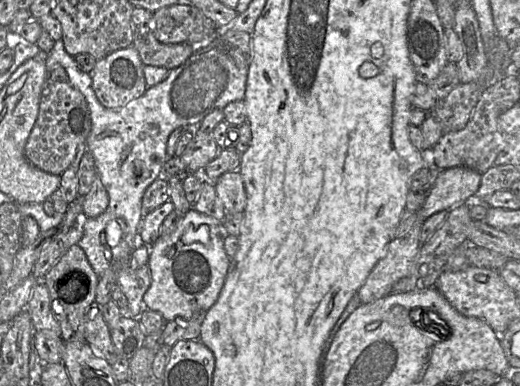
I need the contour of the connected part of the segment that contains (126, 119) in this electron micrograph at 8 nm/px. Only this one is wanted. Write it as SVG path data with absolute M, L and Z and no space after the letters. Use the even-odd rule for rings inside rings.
M209 37L194 48L192 55L180 66L169 70L167 77L160 83L148 87L143 95L119 108L106 108L96 97L92 88L92 77L77 66L74 57L69 55L62 39L54 41L53 48L44 61L49 73L55 66L62 66L68 76L68 82L84 96L91 117L91 130L86 138L87 152L95 162L97 175L100 177L109 197L106 210L95 218L83 219L83 236L77 245L84 251L93 271L100 277L106 269L112 269L117 276L117 284L128 300L131 317L139 317L146 310L143 296L151 284L148 265L131 268L131 257L135 248L144 245L140 238L140 227L143 218L142 197L146 189L158 179L161 168L168 158L166 145L169 135L180 126L197 127L205 116L216 109L223 108L230 102L244 99L248 68L238 68L233 59L221 48L217 47L217 38ZM110 221L117 221L123 227L119 244L108 247L104 229Z

